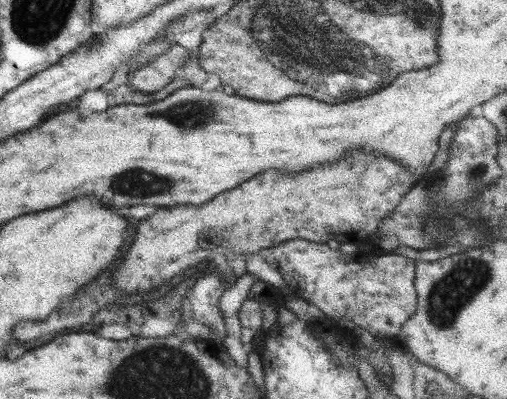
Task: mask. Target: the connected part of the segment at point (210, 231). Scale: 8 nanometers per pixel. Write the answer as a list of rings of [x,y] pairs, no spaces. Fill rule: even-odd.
[[[353,151],[353,155],[347,155],[347,157],[343,157],[341,161],[337,161],[337,165],[335,163],[331,163],[331,165],[323,165],[323,167],[313,167],[313,169],[309,169],[309,171],[303,171],[303,173],[297,173],[297,175],[279,175],[279,173],[275,173],[275,171],[265,171],[265,173],[259,173],[259,175],[255,175],[255,177],[251,177],[249,181],[245,181],[245,183],[241,183],[239,187],[235,187],[235,189],[231,189],[231,191],[225,191],[225,193],[221,193],[221,195],[215,195],[211,201],[207,201],[207,203],[203,203],[201,207],[165,207],[159,208],[155,210],[155,212],[147,218],[139,221],[136,229],[137,229],[137,237],[135,237],[135,241],[133,241],[133,245],[130,245],[131,249],[127,251],[127,257],[125,257],[125,261],[123,261],[123,265],[119,267],[119,271],[113,275],[113,285],[115,287],[119,287],[121,291],[125,291],[125,293],[147,293],[151,291],[151,289],[156,290],[159,285],[164,283],[165,281],[169,281],[171,277],[181,273],[186,267],[190,267],[192,265],[198,263],[209,262],[211,263],[212,254],[216,252],[220,255],[228,255],[232,254],[258,254],[260,250],[276,247],[279,243],[283,243],[285,241],[298,238],[305,239],[306,241],[313,243],[326,243],[329,240],[335,240],[336,242],[351,242],[357,244],[358,242],[363,242],[369,236],[375,234],[377,232],[377,228],[379,228],[379,224],[383,222],[383,219],[387,218],[388,215],[392,214],[392,210],[395,209],[395,206],[400,202],[402,195],[409,191],[409,188],[417,181],[423,179],[416,179],[414,175],[411,175],[404,167],[401,167],[398,163],[391,161],[388,157],[383,157],[383,155],[379,155],[375,153],[375,155],[371,155],[369,151]],[[351,157],[353,157],[353,161],[355,159],[359,159],[361,163],[365,163],[365,171],[363,173],[359,173],[357,177],[353,177],[353,183],[351,183],[351,171],[349,171],[349,165],[351,165]],[[210,238],[215,238],[214,243],[208,243]]]

